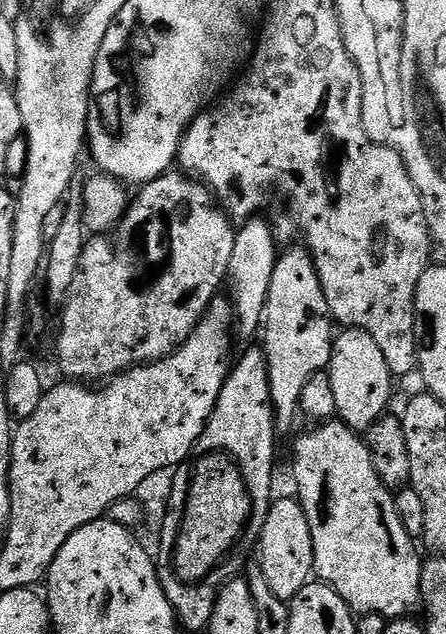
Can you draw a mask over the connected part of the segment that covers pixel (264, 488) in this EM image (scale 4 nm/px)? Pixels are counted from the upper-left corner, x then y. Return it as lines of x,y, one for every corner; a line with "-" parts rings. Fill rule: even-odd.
261,345
243,352
236,366
227,373
224,388
217,398
216,408
208,424
201,433
200,440
194,445
194,454
204,456
214,453
227,453
237,463
244,477
245,488
250,498
250,518
247,522
242,540
238,541
227,555
225,561
214,572
222,584
228,583
228,576
238,577
236,570
242,560
250,560
246,553
246,543
258,542
264,528
268,512
271,511
272,480
278,472
276,466
276,436
278,436
277,418
271,398
271,378
268,376
268,364
265,349

